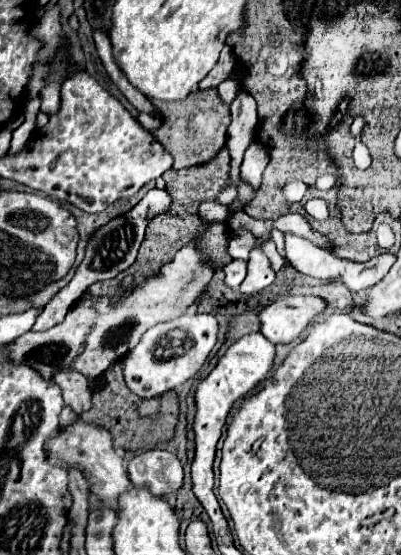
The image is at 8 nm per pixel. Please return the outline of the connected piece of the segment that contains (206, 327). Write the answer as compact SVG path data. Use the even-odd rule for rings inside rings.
M192 314L188 318L180 316L172 322L162 322L150 328L140 344L128 352L124 360L124 380L126 386L140 398L152 398L170 388L182 386L186 380L194 378L196 372L206 362L210 350L216 344L218 320L214 314Z

